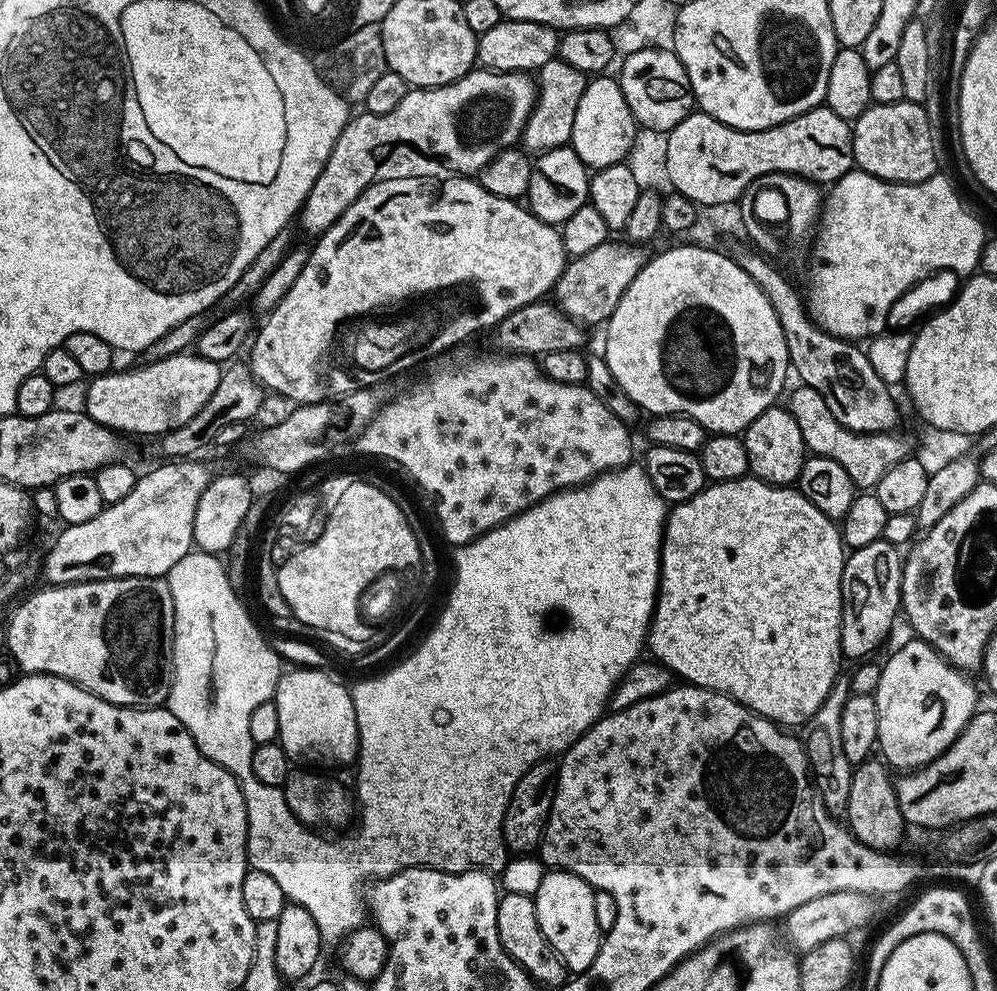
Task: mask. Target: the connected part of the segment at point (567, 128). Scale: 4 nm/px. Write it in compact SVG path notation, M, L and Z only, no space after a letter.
M558 58L539 68L536 105L532 108L522 137L523 147L529 153L548 152L552 148L565 147L571 141L574 114L578 114L578 102L582 102L588 81L589 77L582 70L574 70L574 66Z

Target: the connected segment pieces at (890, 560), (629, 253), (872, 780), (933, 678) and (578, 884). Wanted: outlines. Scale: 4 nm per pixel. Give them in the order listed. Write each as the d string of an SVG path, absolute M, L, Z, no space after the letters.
M883 538L870 542L870 546L862 546L861 548L853 548L847 553L844 569L842 570L842 622L840 623L840 650L845 657L848 656L852 659L852 662L860 662L875 650L879 644L883 645L888 639L892 625L897 623L898 613L901 611L900 606L900 583L902 582L902 574L904 573L904 566L902 563L902 552L895 544L891 544L888 540Z
M631 242L623 243L603 244L594 250L589 250L586 254L571 257L565 263L554 289L554 303L575 324L589 326L588 324L603 325L607 322L614 314L630 282L634 282L634 278L648 263L649 253L644 253L645 249L641 245Z
M869 758L855 765L850 782L850 798L842 810L843 815L848 815L846 827L854 834L854 838L858 838L858 842L886 853L896 850L904 836L904 828L906 829L900 803L896 801L894 776L891 774L893 775L889 765L880 758Z
M913 638L906 646L895 649L888 661L883 661L878 686L875 690L878 706L878 752L893 769L915 770L925 768L960 737L960 731L971 722L978 711L976 688L960 669L952 667L937 654L925 640Z
M548 870L534 895L538 926L542 926L546 942L550 942L550 946L562 958L564 967L572 974L587 970L600 949L602 933L598 926L598 917L594 915L596 893L597 889L578 878L578 874Z

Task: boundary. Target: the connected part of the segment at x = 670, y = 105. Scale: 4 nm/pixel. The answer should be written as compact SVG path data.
M644 48L637 53L623 57L618 79L620 89L630 106L632 117L641 129L653 128L656 132L667 134L678 122L691 116L694 111L694 97L690 78L675 51L660 48Z

